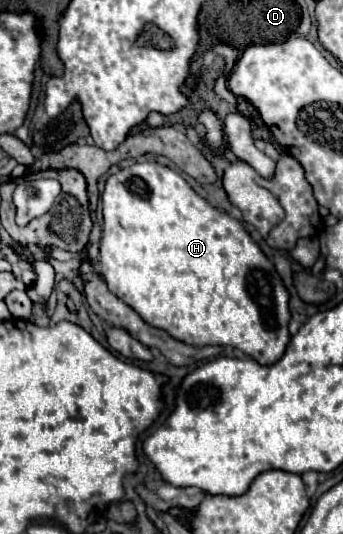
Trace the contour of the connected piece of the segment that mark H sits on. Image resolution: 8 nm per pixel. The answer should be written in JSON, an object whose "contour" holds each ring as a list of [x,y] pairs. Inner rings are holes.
{"contour":[[[138,162],[138,164],[132,164],[128,168],[122,168],[120,172],[112,174],[106,180],[106,186],[102,192],[102,214],[104,214],[104,224],[102,224],[102,240],[100,240],[100,274],[102,274],[104,282],[108,284],[108,290],[112,294],[116,294],[122,302],[126,302],[132,310],[136,310],[146,324],[168,332],[172,338],[176,338],[184,344],[192,344],[192,346],[216,344],[216,346],[238,348],[262,366],[274,364],[284,354],[288,340],[290,340],[290,334],[288,334],[288,322],[290,322],[288,292],[286,292],[274,264],[262,254],[258,244],[252,242],[252,238],[244,230],[242,222],[230,218],[226,212],[212,208],[204,198],[200,198],[188,186],[188,182],[178,172],[174,172],[168,166],[162,166],[158,162]]]}

